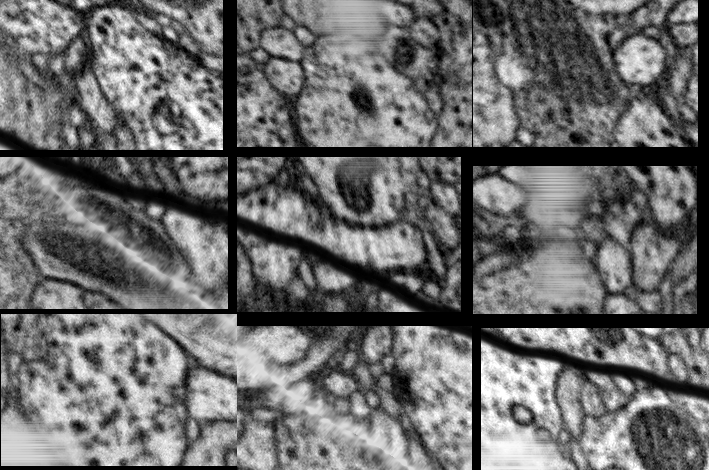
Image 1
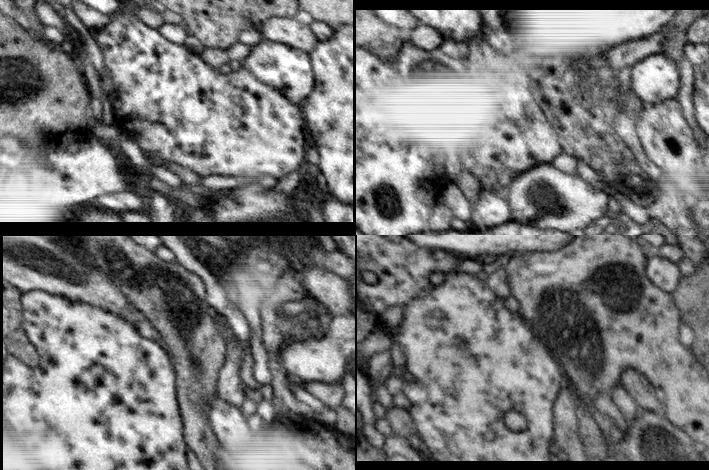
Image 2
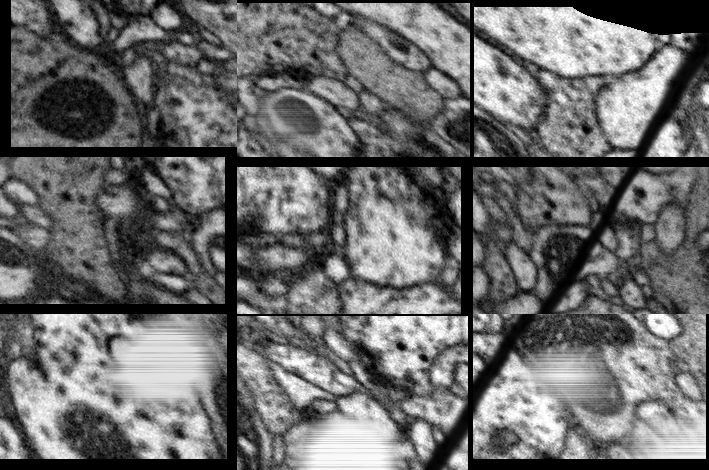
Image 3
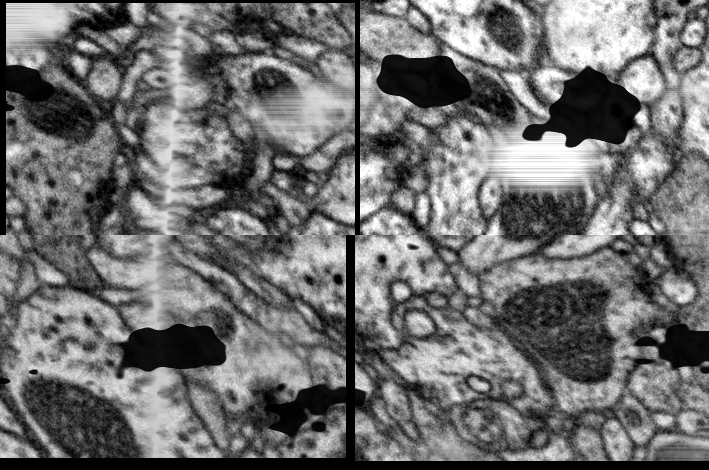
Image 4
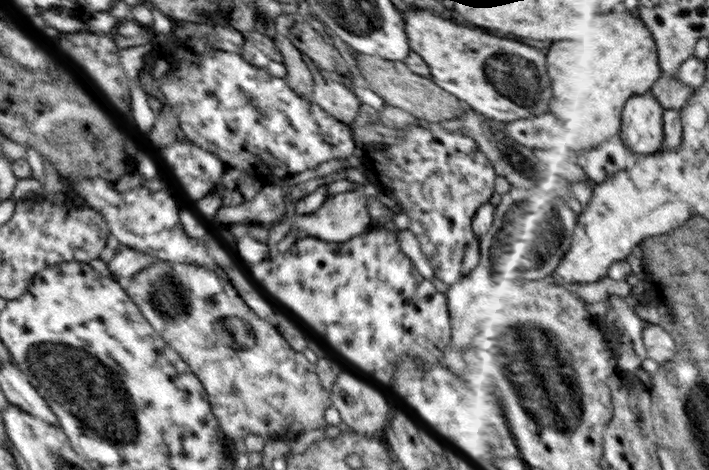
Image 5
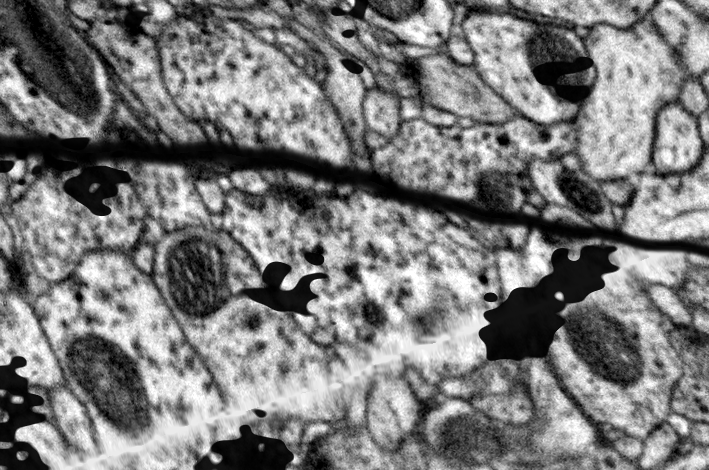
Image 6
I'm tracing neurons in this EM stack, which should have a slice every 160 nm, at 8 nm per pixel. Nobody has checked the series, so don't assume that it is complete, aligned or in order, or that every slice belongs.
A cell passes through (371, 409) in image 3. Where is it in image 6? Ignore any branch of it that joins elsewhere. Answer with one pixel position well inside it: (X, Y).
(394, 411)

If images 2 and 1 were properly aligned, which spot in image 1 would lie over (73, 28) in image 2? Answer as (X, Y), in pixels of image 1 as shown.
(64, 32)

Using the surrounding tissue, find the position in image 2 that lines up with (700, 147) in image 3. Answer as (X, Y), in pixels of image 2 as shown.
(677, 81)

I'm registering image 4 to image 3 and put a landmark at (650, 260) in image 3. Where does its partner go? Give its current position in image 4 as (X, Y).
(658, 200)

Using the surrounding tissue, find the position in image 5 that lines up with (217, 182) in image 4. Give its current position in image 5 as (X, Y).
(207, 202)

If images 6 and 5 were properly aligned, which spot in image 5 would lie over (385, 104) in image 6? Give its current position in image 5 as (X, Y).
(349, 104)

